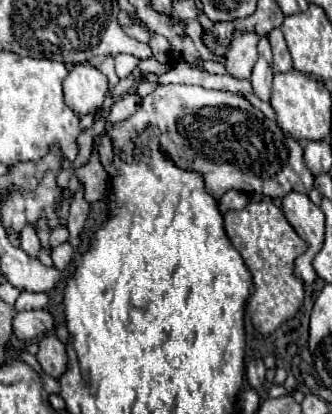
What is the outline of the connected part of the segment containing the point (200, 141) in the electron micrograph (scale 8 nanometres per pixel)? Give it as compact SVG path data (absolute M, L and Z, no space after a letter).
M159 85L153 93L141 99L137 111L129 119L121 123L111 123L111 127L107 129L113 149L119 151L121 161L125 163L133 161L135 141L147 127L155 127L161 131L161 137L159 137L161 151L177 167L199 173L205 181L205 191L215 201L219 201L231 189L237 189L241 193L261 193L273 199L283 199L291 191L307 195L313 189L313 173L303 163L301 145L289 133L285 133L275 121L269 121L257 107L253 107L239 93L209 91L193 85Z

